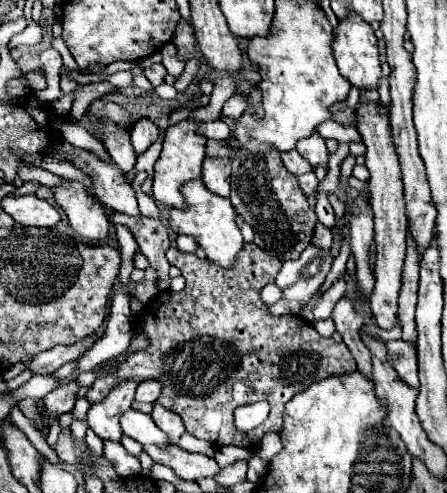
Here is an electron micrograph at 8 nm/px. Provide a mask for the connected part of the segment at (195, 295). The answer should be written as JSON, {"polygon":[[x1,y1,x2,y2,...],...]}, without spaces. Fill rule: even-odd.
{"polygon":[[256,244,244,246,232,270,200,260,196,254,180,252,174,246,168,248,166,258,180,268,186,280,184,290,162,292,156,300,156,314,148,312,148,318,138,324,138,332,146,334,150,342,144,350,126,354,120,364,100,364,96,380,84,396,90,404,98,404,114,386,126,380,140,384,154,378,162,384,158,404,176,412,192,436,208,440,216,448,234,444,254,450,264,432,282,432,284,406,298,392,328,376,356,370,344,342,338,344,320,336,314,326,298,316,270,316,266,312,260,290,276,280,282,262],[258,400,270,404,266,424,250,430,250,434,236,430,234,408]]}

